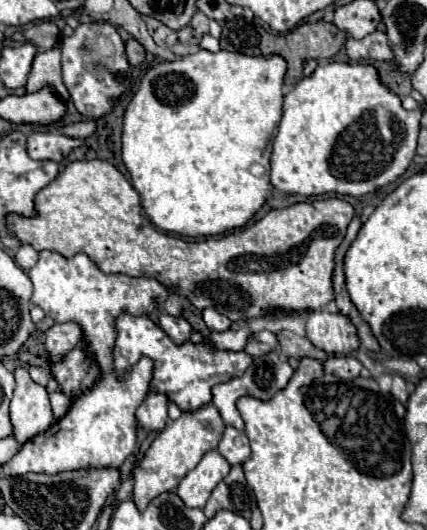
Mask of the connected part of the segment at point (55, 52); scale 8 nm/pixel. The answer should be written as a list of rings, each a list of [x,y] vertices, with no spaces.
[[[51,47],[35,55],[33,69],[27,75],[27,85],[25,85],[27,93],[35,93],[47,83],[51,83],[63,99],[69,99],[69,93],[61,81],[61,61],[59,59],[61,59],[59,47]]]

